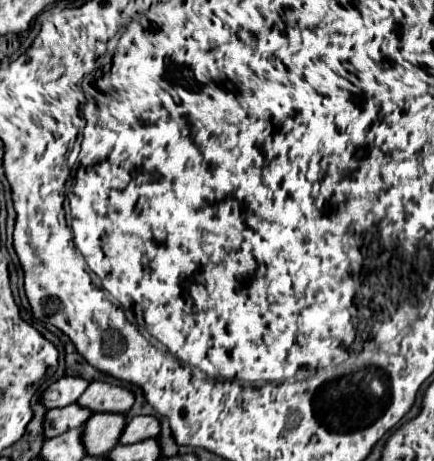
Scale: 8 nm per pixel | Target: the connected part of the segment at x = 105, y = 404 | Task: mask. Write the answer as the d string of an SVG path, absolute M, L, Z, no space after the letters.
M91 382L77 402L91 412L127 412L135 402L135 394L125 386Z

